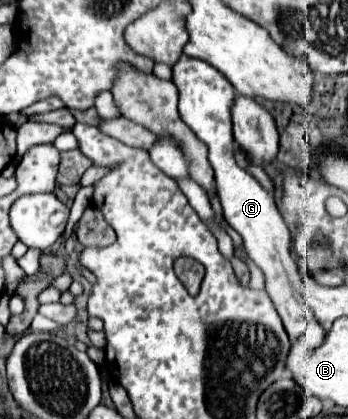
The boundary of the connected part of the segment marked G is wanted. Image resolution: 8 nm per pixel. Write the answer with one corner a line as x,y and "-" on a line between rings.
182,55
176,65
172,67
172,81
178,87
180,101
178,111
182,121
194,131
194,135
206,143
208,147
208,161
214,169
216,191
224,209
224,217
232,229
240,233
244,239
244,249
252,257
252,261
264,271
266,275
266,293
270,295
278,315
286,331
290,333
292,341
302,337
304,321
302,317
310,313
310,307
296,293
296,287
302,279
298,263
290,255
290,231
272,199
272,195
244,169
238,167
234,161
234,137
232,137
232,123
230,123
230,107
234,99
234,87
218,69
208,65
202,59

